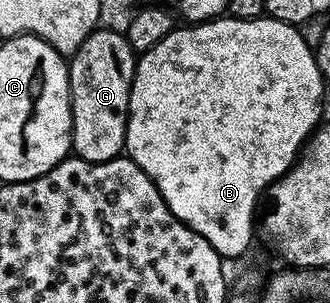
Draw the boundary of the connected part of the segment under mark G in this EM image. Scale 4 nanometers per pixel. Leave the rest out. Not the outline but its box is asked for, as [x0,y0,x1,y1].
[69,27,136,163]

